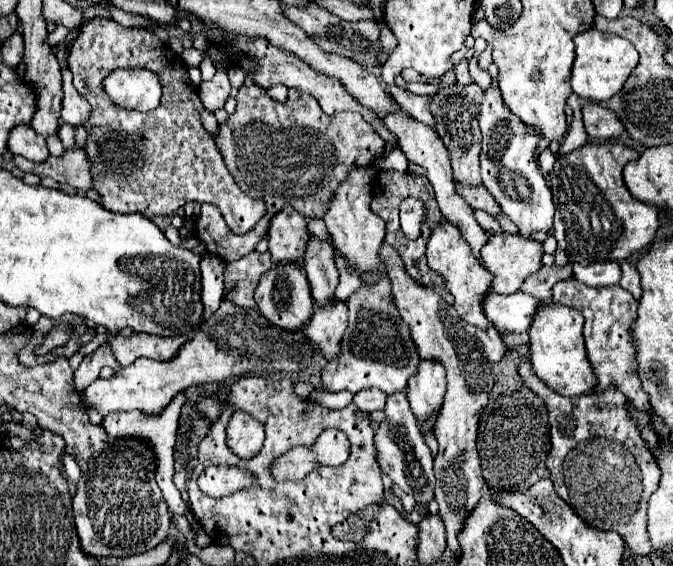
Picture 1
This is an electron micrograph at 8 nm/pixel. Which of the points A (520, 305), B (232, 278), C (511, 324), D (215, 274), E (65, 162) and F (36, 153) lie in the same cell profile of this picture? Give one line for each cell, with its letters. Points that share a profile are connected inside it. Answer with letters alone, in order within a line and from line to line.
A C
B
D
E
F

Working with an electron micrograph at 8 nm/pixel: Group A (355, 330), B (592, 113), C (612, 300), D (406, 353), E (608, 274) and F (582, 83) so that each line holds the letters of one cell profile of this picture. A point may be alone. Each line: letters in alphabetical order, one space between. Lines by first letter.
A D
B
C
E
F

